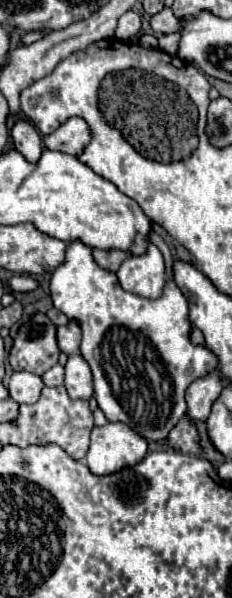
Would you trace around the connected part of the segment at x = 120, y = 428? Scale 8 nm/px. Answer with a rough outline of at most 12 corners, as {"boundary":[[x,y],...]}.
{"boundary":[[122,422],[92,430],[86,466],[120,472],[146,456],[146,440]]}

